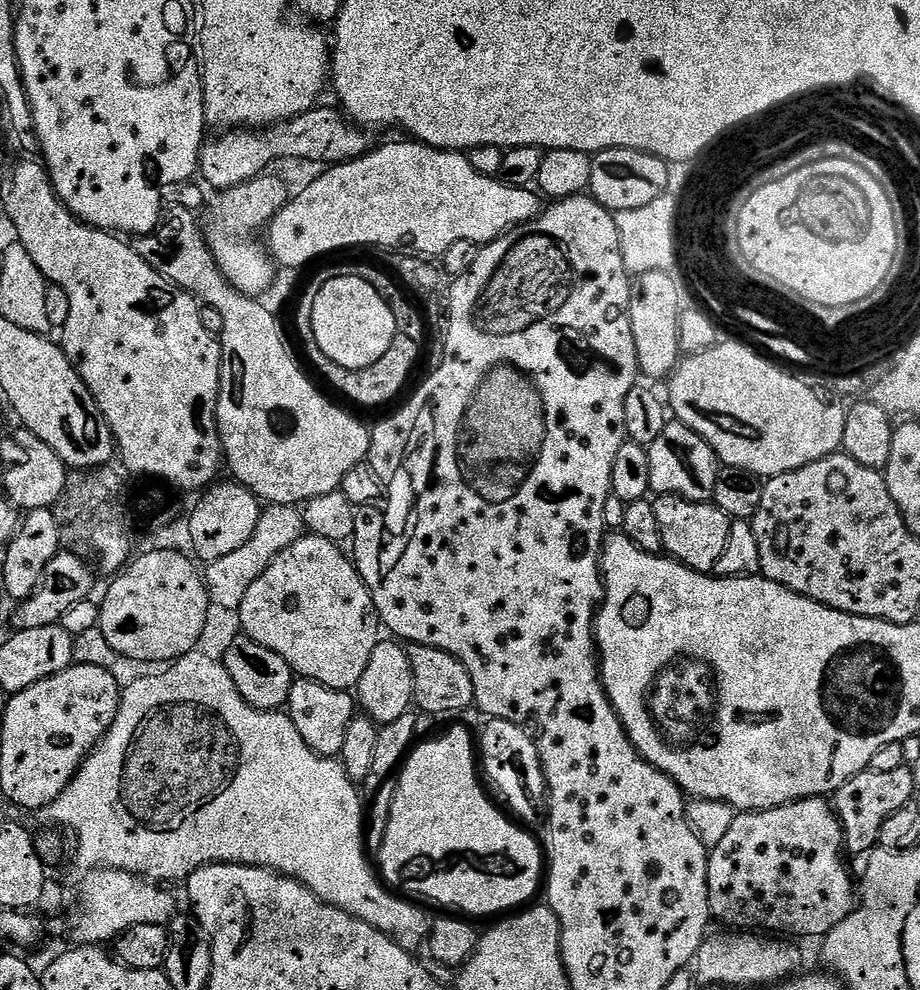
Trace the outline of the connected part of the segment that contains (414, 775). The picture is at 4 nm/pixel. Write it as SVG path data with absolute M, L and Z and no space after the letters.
M452 728L445 736L434 739L428 738L417 743L399 769L385 838L378 851L379 871L393 889L413 892L408 893L413 897L425 896L426 899L441 904L444 910L455 910L469 917L492 916L491 918L511 913L527 905L531 901L528 899L535 894L536 887L539 884L541 887L542 873L546 868L541 845L539 848L535 838L530 833L523 832L520 829L523 827L515 819L507 815L504 817L488 801L488 796L480 785L473 733L471 736L464 728Z

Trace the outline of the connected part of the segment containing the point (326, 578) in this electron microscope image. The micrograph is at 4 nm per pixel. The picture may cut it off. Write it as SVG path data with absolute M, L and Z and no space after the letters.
M311 534L300 536L298 542L286 546L286 550L266 566L258 582L246 590L239 613L243 635L278 654L297 677L347 692L355 689L362 678L366 662L370 662L370 654L374 654L374 646L381 639L382 625L366 582L360 576L353 557L344 550L326 538Z

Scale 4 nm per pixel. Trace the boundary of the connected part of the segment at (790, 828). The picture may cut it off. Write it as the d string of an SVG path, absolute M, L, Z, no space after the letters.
M811 796L805 800L795 800L770 810L740 812L734 826L730 826L730 831L726 833L726 838L722 838L722 842L718 842L718 846L711 849L708 858L708 893L710 894L712 920L716 922L721 920L724 923L721 925L732 930L759 930L764 934L783 934L788 938L797 938L796 936L823 938L827 936L830 930L834 930L834 926L838 926L838 922L842 922L842 918L846 918L852 913L858 900L857 893L854 891L854 884L852 888L852 880L848 877L848 868L844 865L843 858L840 857L840 852L843 853L844 851L844 831L836 817L835 807L827 799Z

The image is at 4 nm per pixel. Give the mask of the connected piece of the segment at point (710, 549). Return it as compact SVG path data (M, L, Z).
M657 495L654 503L658 514L658 530L662 530L664 552L695 572L711 573L730 538L732 520L711 502L684 500L680 496Z

